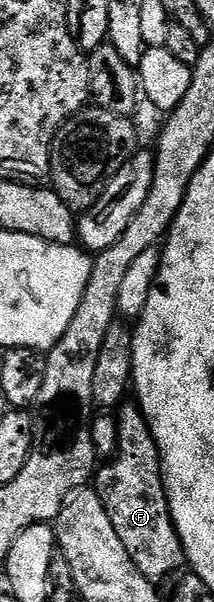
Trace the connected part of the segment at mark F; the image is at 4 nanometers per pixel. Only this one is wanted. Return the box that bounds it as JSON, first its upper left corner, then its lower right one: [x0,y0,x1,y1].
[93,405,184,584]

